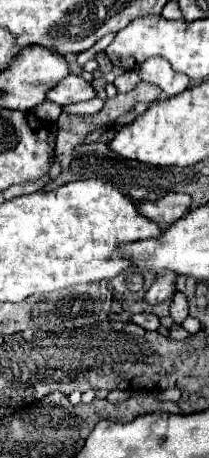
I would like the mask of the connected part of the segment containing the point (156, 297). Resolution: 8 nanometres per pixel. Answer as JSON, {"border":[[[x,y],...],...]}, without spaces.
{"border":[[[162,273],[156,277],[152,287],[146,293],[146,303],[158,305],[164,303],[174,295],[174,285],[176,285],[176,275],[174,273]]]}

